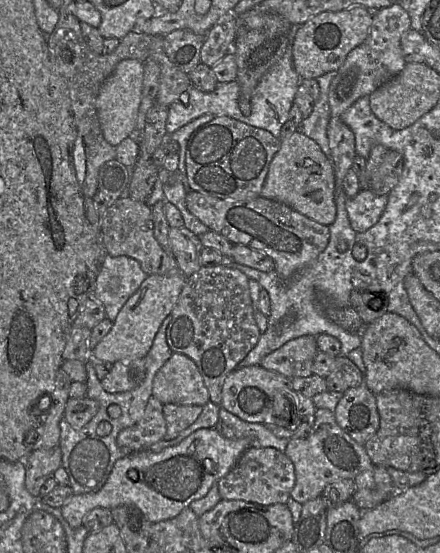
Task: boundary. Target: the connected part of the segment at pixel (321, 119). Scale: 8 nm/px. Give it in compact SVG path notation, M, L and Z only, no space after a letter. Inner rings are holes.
M328 72L316 78L320 88L319 99L315 103L313 112L309 117L303 119L298 127L298 131L314 140L328 158L331 157L327 136L327 127L330 119L328 95L334 75L335 72Z

